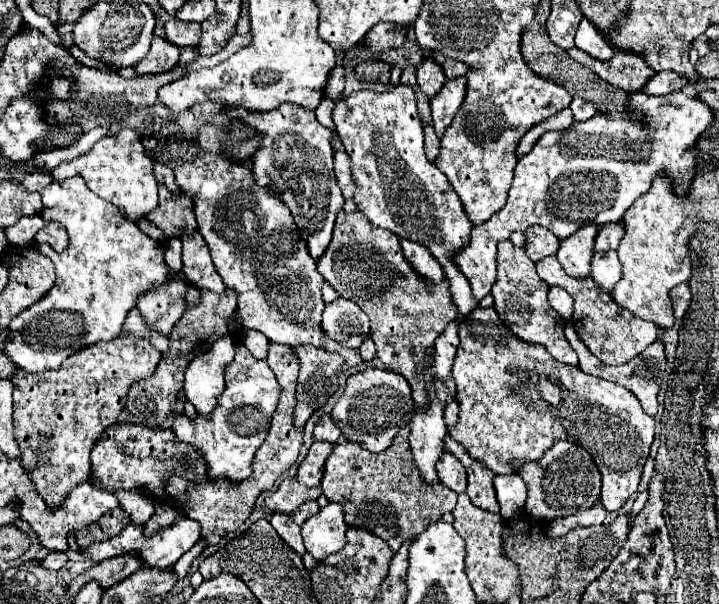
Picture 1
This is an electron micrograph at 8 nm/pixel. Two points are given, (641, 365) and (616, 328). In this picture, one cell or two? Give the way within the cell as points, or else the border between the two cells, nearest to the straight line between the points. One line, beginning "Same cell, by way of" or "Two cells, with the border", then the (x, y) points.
Two cells, with the border (578, 335), (579, 339), (587, 346), (587, 349), (599, 361), (610, 366), (628, 363), (637, 355), (640, 355), (649, 345), (659, 340)

